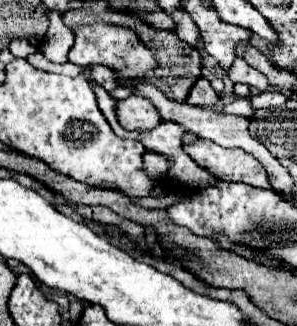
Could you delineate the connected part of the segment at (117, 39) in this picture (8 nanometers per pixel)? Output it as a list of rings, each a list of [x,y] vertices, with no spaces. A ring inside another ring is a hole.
[[[96,20],[94,24],[82,24],[82,26],[76,26],[72,28],[74,32],[74,46],[68,54],[68,60],[72,62],[66,62],[66,64],[54,64],[54,62],[48,62],[40,52],[34,52],[30,54],[26,60],[36,66],[36,68],[42,68],[42,70],[48,70],[48,72],[56,72],[56,74],[68,74],[68,76],[76,76],[76,68],[78,66],[92,66],[92,64],[104,64],[108,68],[112,68],[114,72],[122,74],[126,80],[136,80],[136,78],[142,78],[146,76],[150,70],[154,70],[158,66],[158,60],[156,56],[152,54],[150,48],[146,48],[140,38],[136,36],[134,30],[130,28],[124,28],[124,26],[118,26],[118,24],[108,24],[104,20]]]

